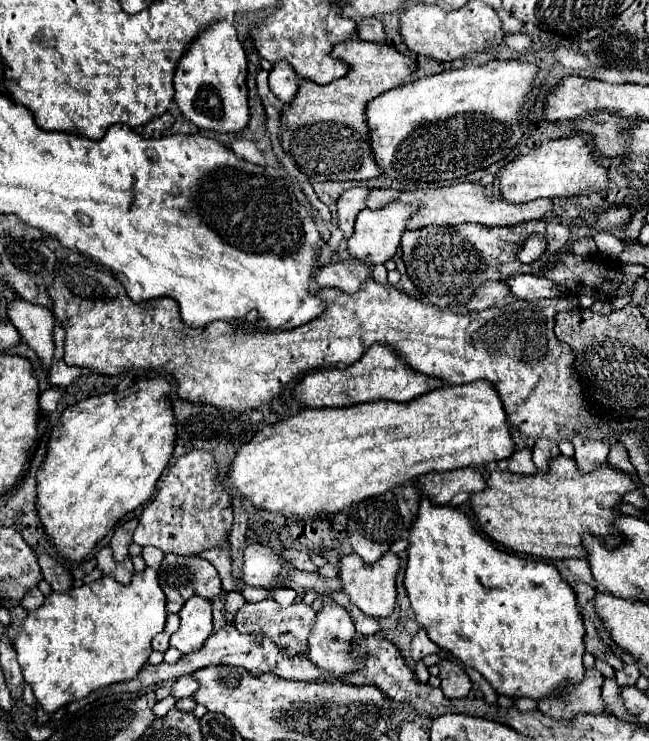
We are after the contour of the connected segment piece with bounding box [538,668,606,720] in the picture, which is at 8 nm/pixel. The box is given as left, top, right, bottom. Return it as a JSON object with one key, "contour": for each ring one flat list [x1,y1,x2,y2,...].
{"contour":[[592,668,586,670,586,678,582,684,568,688,562,696,548,696,540,700,538,710,554,720,572,720,576,714,598,714,604,712,606,704,600,696,604,676]]}

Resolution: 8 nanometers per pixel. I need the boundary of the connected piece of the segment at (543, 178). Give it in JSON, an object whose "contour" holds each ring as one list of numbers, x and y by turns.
{"contour":[[576,134,572,138,548,140,540,146,532,148,524,156,516,156,500,170,500,194,506,202,530,202,536,198,558,198,558,196,574,196,592,190,602,190,608,184,606,168,594,162,592,146,586,136]]}

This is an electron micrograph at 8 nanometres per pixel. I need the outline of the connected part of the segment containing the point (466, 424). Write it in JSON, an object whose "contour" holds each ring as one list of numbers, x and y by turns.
{"contour":[[480,380,462,386,442,386,404,404,378,400,348,408,308,408,278,424,266,424,238,450,228,482,242,498,258,508,282,512,288,518,296,516,308,520,312,516,340,512,354,502,384,494,422,474,466,466,488,466,510,458,512,452,514,442,498,392,490,382]]}

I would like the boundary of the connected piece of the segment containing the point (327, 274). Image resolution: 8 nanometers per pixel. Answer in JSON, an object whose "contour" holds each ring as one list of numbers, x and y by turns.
{"contour":[[348,260,348,262,338,262,338,264,328,264,316,272,316,284,320,288,338,288,342,292,356,292,366,280,370,278,370,272,366,264]]}

